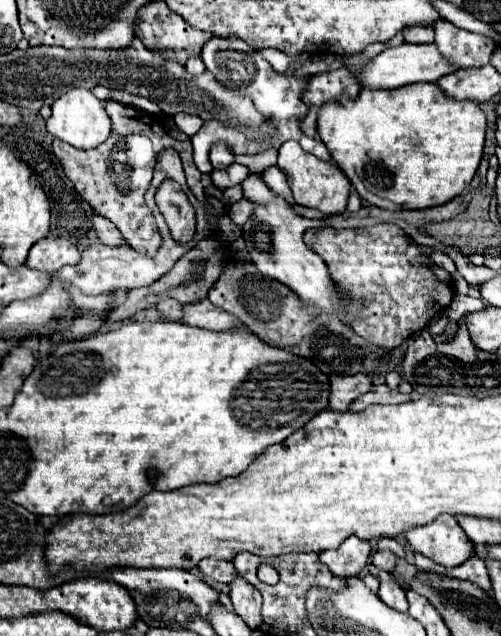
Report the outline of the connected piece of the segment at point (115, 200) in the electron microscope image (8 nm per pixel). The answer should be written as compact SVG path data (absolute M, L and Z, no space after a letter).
M106 101L106 113L112 119L112 133L102 145L84 151L72 147L70 143L54 139L52 151L58 157L68 179L74 183L78 195L86 203L90 203L96 213L110 219L134 249L144 251L146 255L154 255L160 243L160 235L156 233L154 217L144 203L144 191L150 185L158 153L168 147L176 147L178 153L182 153L182 161L192 167L192 173L186 173L190 189L194 191L194 195L198 195L198 199L206 201L204 187L200 183L200 171L192 161L190 145L168 137L164 129L154 129L154 119L150 113L138 111L136 107L128 107L118 101Z

